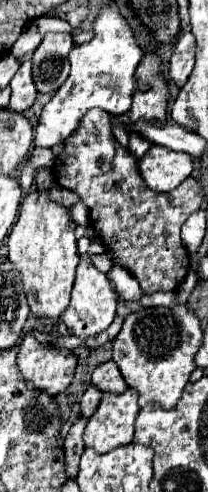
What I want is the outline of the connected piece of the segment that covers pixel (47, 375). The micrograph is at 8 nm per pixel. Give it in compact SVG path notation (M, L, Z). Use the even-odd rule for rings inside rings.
M28 333L20 343L16 363L26 383L38 387L46 395L58 395L70 385L78 359L70 349L58 353L48 351Z

